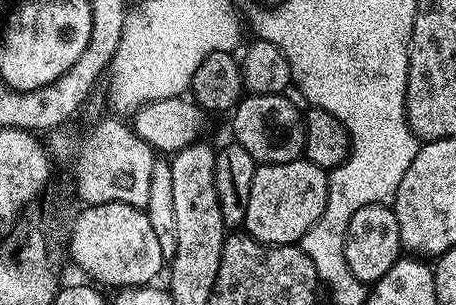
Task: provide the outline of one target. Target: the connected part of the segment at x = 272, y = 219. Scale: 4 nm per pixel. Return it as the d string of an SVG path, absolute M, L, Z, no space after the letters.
M273 160L270 166L258 165L251 180L251 196L247 200L244 233L266 246L291 246L317 223L325 211L329 195L326 171L308 160Z

